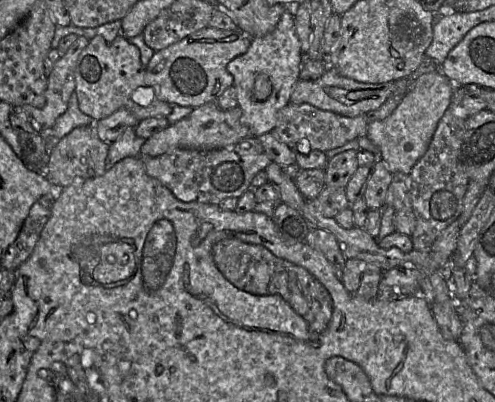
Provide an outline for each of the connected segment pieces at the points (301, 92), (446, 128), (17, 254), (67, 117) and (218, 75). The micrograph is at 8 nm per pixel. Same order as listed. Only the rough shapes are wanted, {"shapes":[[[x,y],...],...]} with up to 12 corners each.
{"shapes":[[[328,67],[290,102],[346,117],[378,109],[393,82],[362,83]],[[455,85],[414,165],[413,249],[429,251],[462,213],[469,178],[459,161],[465,119]],[[56,192],[32,205],[4,269],[17,270],[31,256],[50,219]],[[77,95],[51,129],[40,133],[49,149],[74,129],[94,125]],[[209,26],[155,52],[158,100],[197,108],[234,78],[252,38]]]}

